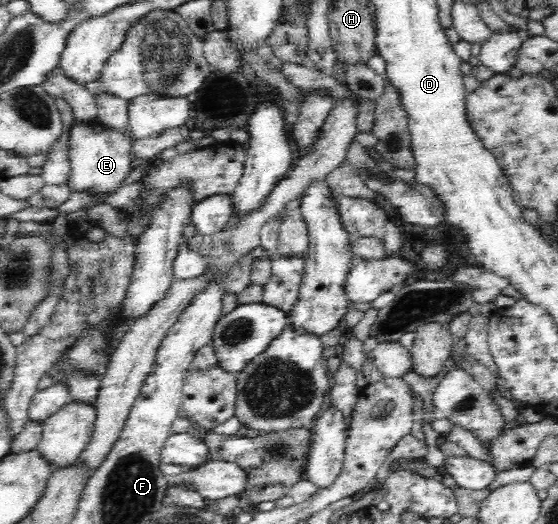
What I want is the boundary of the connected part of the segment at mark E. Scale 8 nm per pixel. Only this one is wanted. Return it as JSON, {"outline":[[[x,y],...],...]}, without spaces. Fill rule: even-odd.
{"outline":[[[75,124],[69,142],[70,172],[67,184],[73,193],[87,193],[89,197],[109,196],[115,194],[131,174],[132,166],[131,148],[132,140],[115,134],[113,130],[106,130],[99,126],[88,128]]]}

